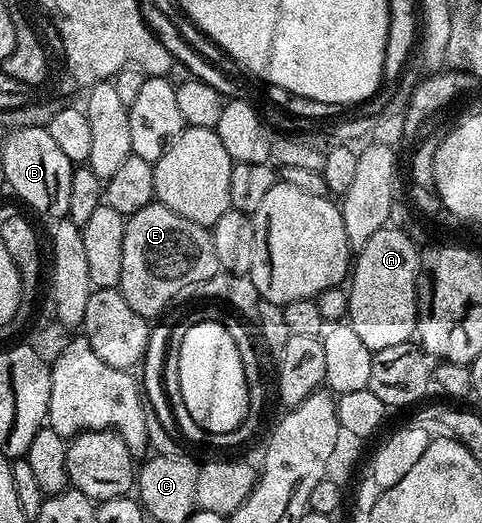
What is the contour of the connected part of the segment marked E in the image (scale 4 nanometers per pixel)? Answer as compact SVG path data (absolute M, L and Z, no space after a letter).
M157 202L128 217L124 230L120 290L136 314L153 318L182 296L184 286L204 282L219 270L210 232L203 225L188 222L188 218L180 218L176 210L168 210L168 206Z

